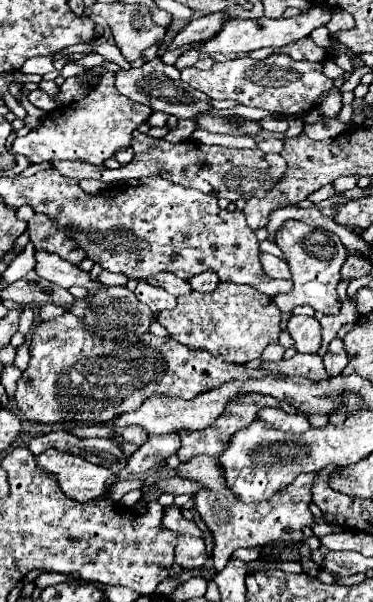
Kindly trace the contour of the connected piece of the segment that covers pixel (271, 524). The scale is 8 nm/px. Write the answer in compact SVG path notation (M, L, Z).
M196 456L196 458L190 458L188 462L182 462L176 470L178 476L198 480L200 484L204 484L206 488L212 490L212 492L194 494L194 498L196 498L194 510L202 516L202 520L214 534L216 546L212 550L212 558L214 558L214 568L218 572L228 564L230 554L238 548L262 548L262 546L270 546L276 542L300 544L304 540L302 530L314 526L314 514L310 512L310 504L312 504L312 484L314 484L316 472L296 476L296 480L292 484L288 484L286 488L282 488L280 492L276 492L272 498L268 498L264 502L244 504L236 496L232 496L232 492L226 488L224 480L222 480L222 470L218 466L220 464L216 458Z

